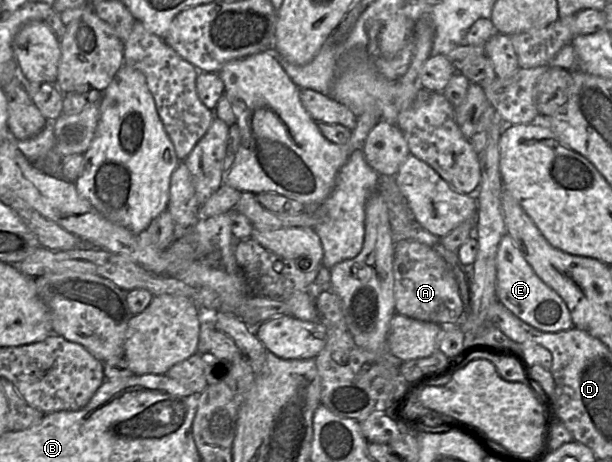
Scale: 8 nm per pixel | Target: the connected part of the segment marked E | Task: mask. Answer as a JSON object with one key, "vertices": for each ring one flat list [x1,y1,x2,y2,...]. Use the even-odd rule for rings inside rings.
{"vertices":[[509,234,503,236,497,250,496,297,515,316,540,331,558,332,573,327,565,301,539,278]]}

